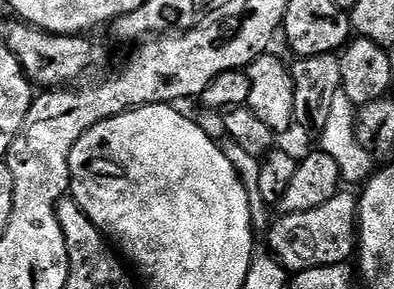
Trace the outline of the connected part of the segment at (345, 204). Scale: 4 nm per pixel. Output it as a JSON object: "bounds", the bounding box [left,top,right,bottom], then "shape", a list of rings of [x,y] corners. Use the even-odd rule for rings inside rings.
{"bounds":[267,189,358,273],"shape":[[[348,189],[341,190],[326,205],[318,209],[296,211],[293,215],[280,215],[267,231],[267,250],[279,261],[285,271],[295,273],[306,269],[347,264],[348,258],[358,251],[358,199]]]}

